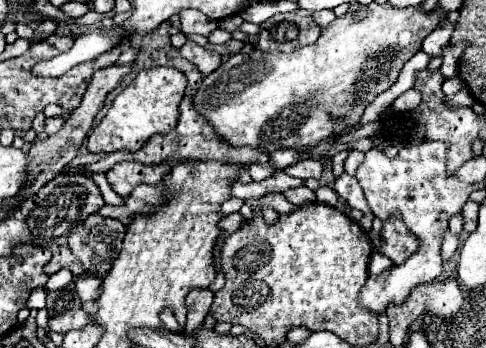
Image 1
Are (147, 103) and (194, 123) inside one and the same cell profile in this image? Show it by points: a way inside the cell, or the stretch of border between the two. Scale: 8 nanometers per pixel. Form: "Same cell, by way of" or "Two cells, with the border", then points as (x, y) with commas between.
Two cells, with the border (108, 154), (120, 150), (137, 152), (152, 136), (156, 134), (166, 135), (172, 132), (180, 119), (180, 102), (182, 102), (185, 96)

